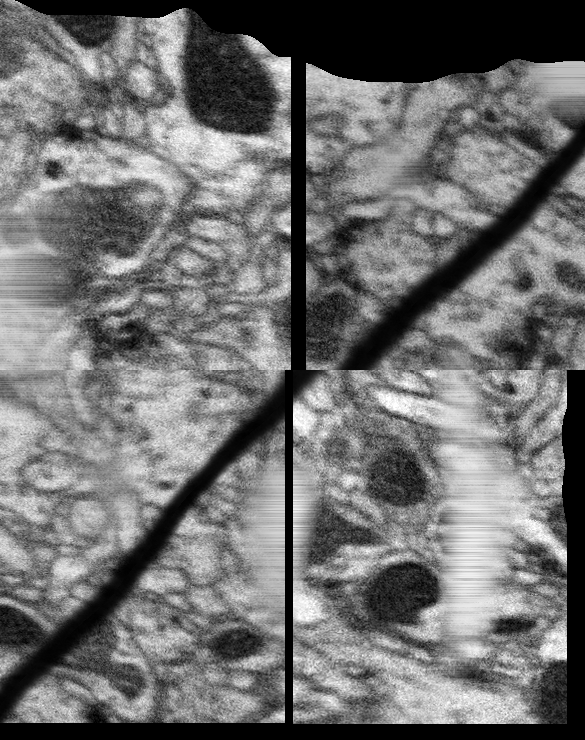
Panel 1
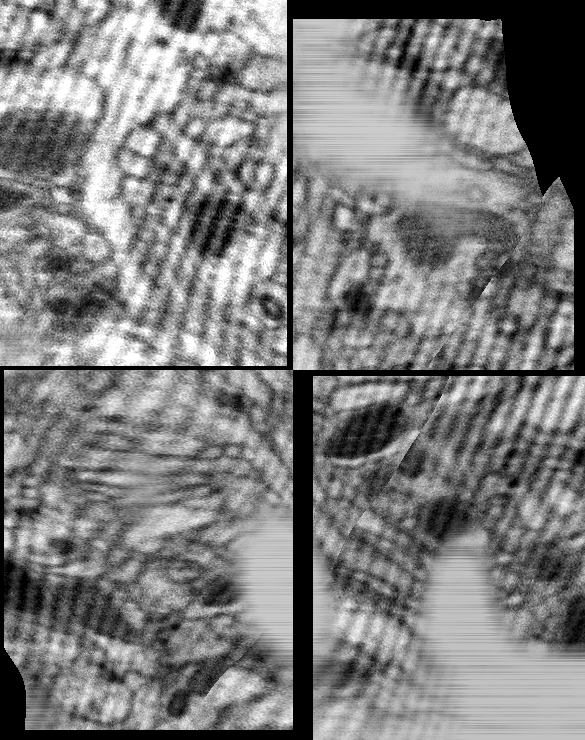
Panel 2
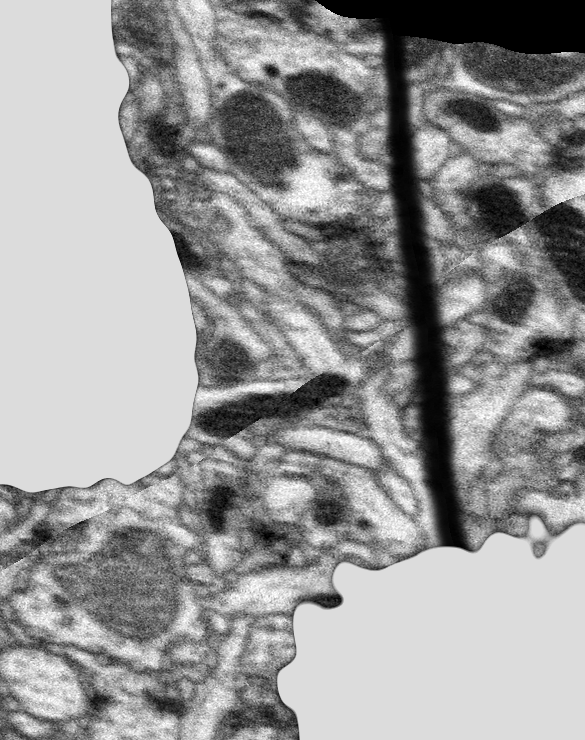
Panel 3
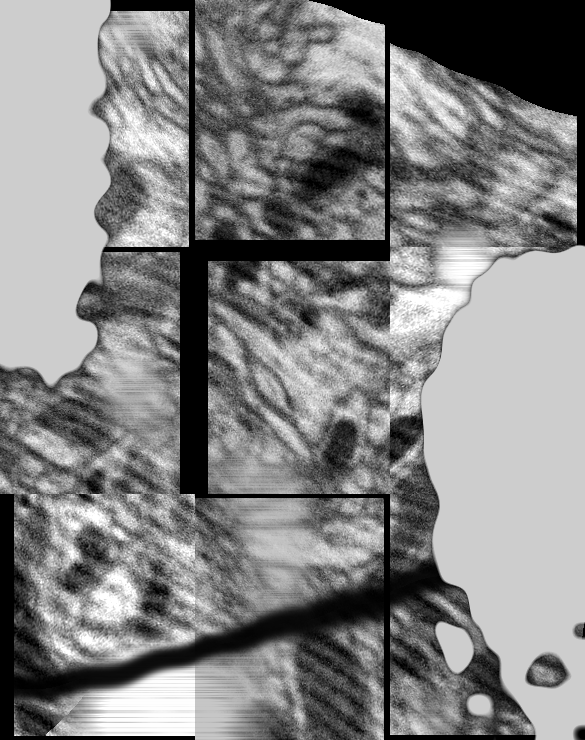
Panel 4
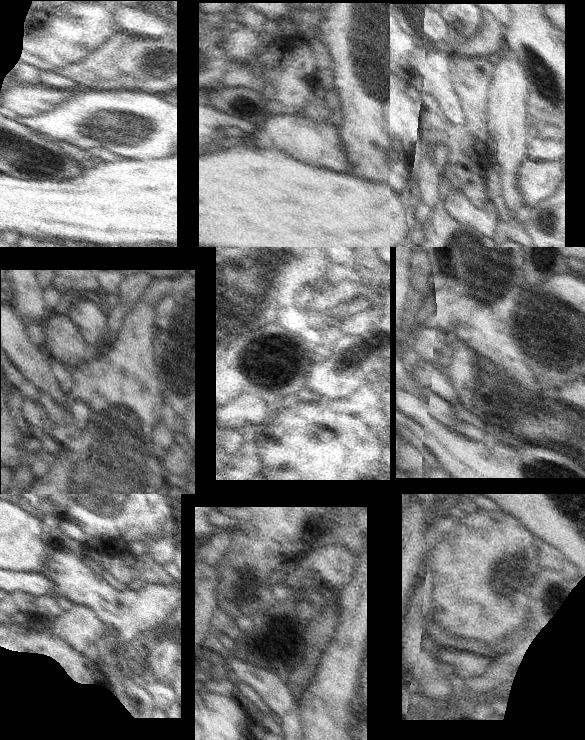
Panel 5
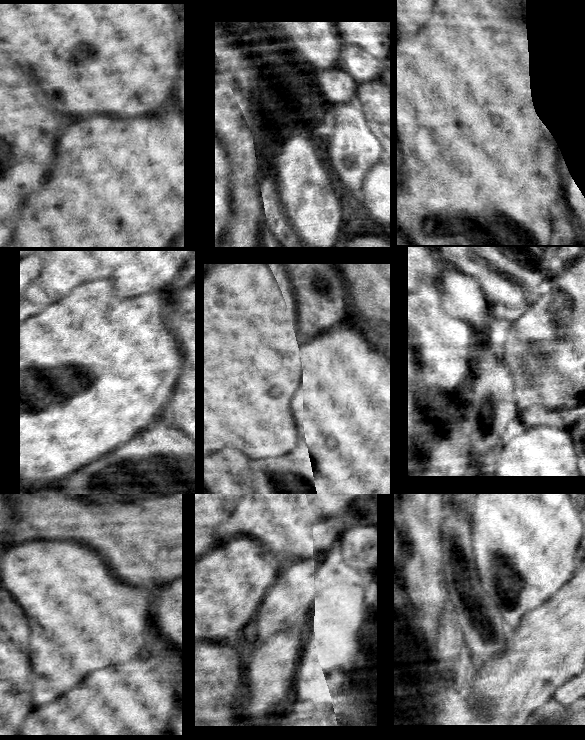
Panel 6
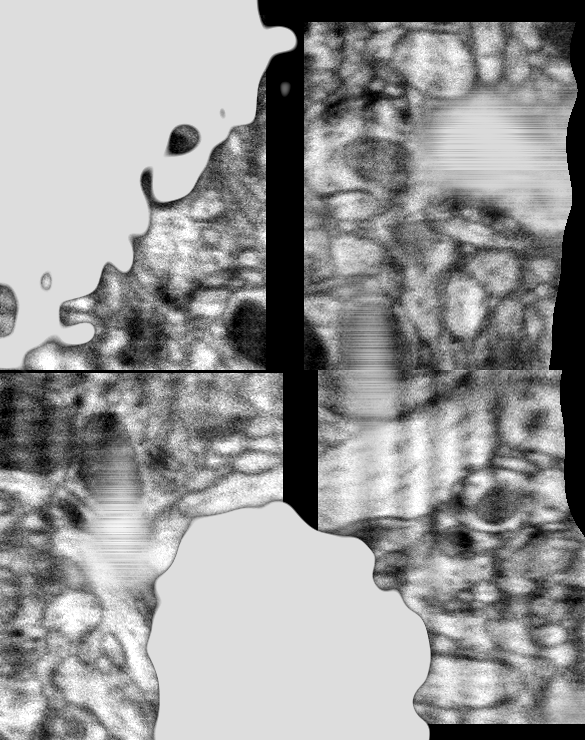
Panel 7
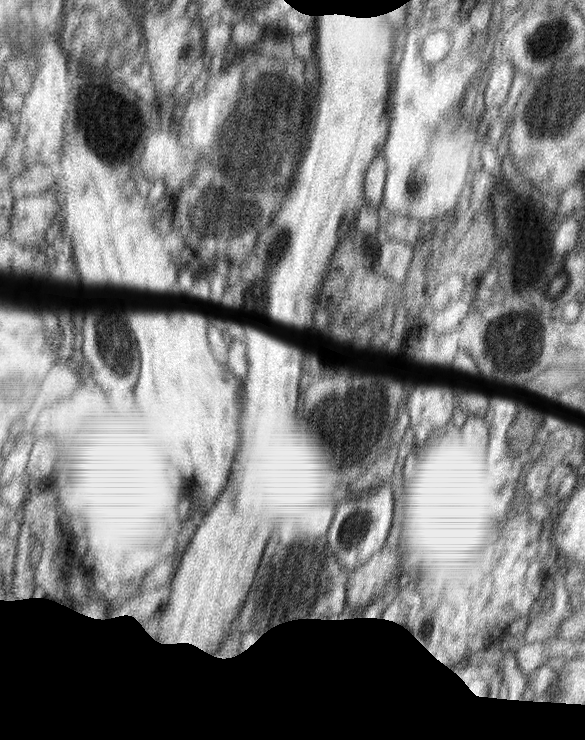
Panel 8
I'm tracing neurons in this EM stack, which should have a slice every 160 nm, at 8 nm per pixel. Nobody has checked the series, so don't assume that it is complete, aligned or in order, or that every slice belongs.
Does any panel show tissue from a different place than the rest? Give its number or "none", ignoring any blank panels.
6

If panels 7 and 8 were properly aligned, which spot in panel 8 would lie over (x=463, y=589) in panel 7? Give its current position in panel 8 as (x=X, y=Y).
(x=35, y=429)

